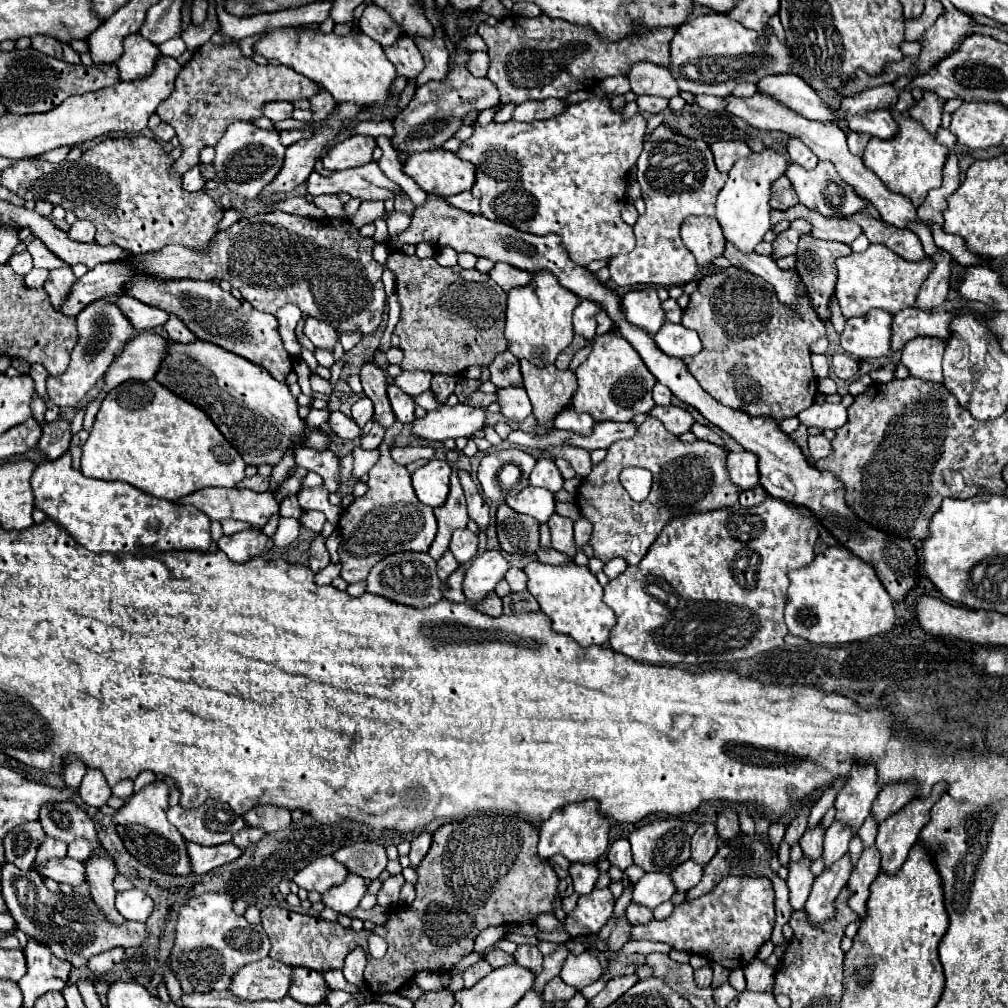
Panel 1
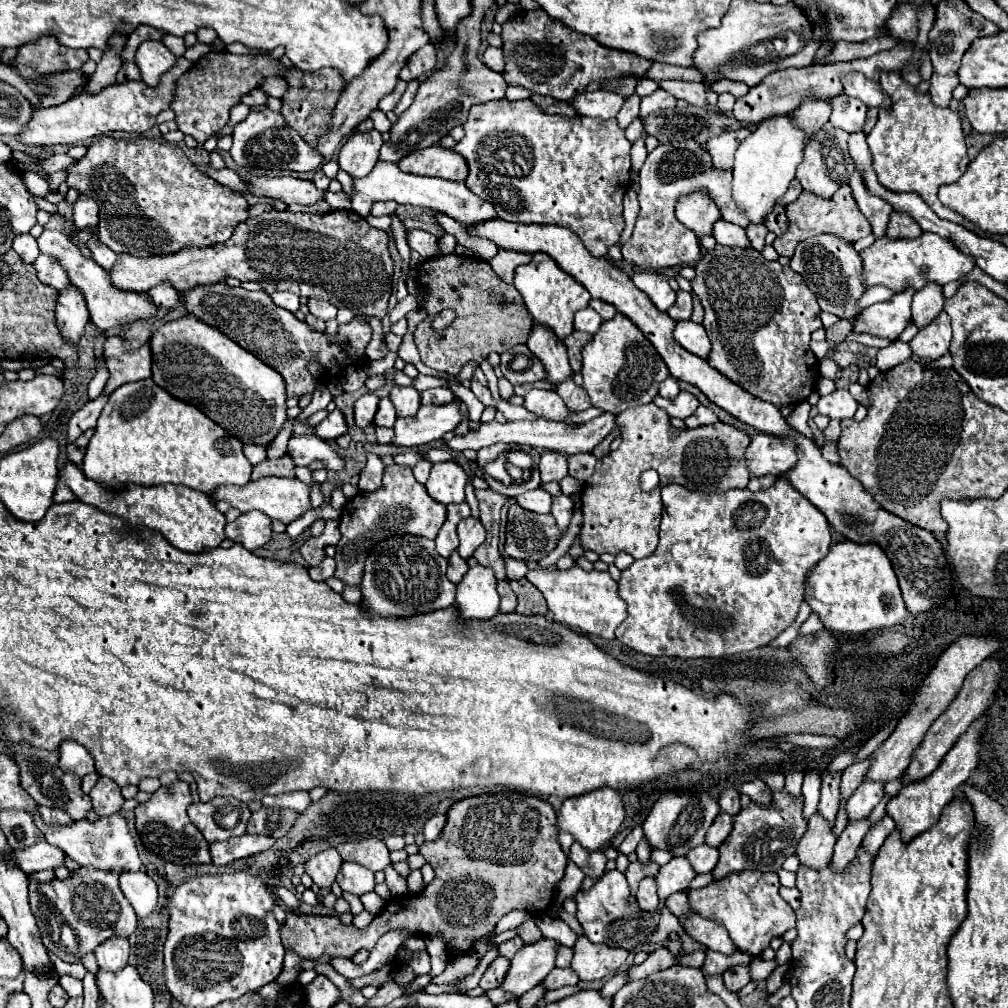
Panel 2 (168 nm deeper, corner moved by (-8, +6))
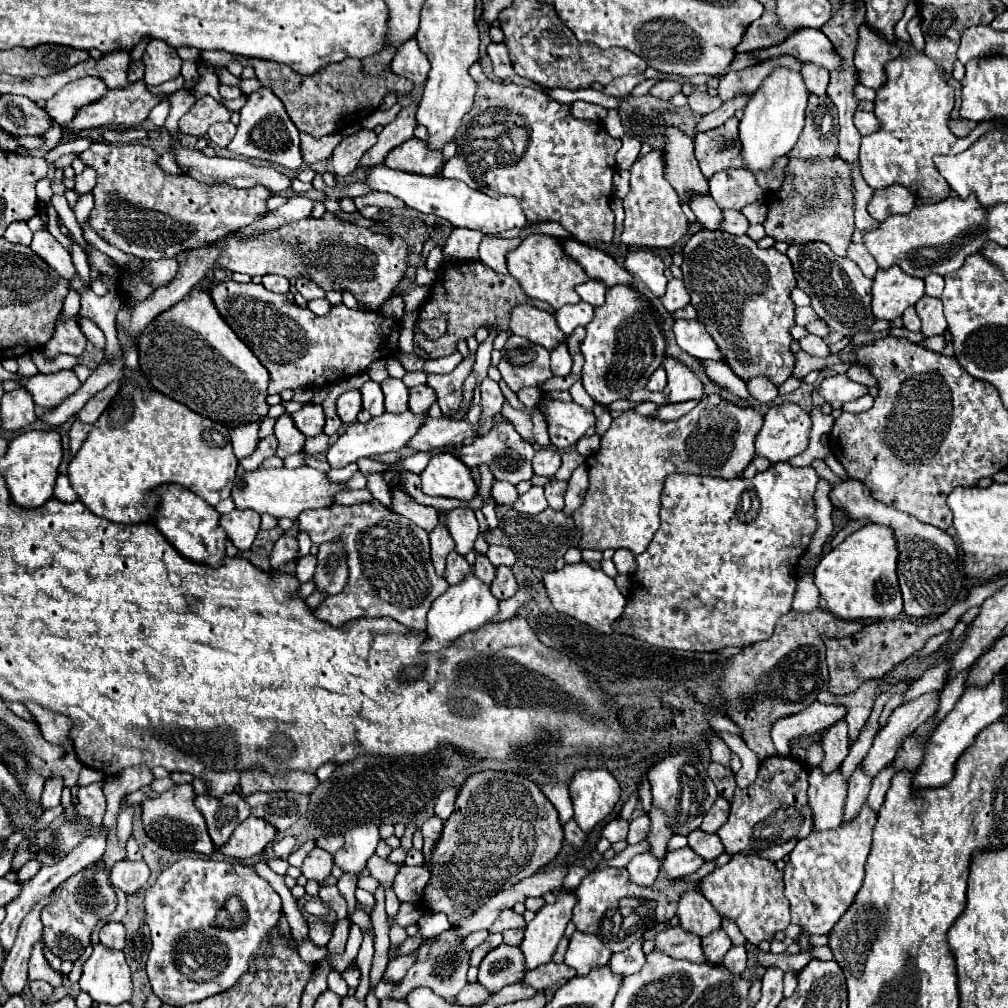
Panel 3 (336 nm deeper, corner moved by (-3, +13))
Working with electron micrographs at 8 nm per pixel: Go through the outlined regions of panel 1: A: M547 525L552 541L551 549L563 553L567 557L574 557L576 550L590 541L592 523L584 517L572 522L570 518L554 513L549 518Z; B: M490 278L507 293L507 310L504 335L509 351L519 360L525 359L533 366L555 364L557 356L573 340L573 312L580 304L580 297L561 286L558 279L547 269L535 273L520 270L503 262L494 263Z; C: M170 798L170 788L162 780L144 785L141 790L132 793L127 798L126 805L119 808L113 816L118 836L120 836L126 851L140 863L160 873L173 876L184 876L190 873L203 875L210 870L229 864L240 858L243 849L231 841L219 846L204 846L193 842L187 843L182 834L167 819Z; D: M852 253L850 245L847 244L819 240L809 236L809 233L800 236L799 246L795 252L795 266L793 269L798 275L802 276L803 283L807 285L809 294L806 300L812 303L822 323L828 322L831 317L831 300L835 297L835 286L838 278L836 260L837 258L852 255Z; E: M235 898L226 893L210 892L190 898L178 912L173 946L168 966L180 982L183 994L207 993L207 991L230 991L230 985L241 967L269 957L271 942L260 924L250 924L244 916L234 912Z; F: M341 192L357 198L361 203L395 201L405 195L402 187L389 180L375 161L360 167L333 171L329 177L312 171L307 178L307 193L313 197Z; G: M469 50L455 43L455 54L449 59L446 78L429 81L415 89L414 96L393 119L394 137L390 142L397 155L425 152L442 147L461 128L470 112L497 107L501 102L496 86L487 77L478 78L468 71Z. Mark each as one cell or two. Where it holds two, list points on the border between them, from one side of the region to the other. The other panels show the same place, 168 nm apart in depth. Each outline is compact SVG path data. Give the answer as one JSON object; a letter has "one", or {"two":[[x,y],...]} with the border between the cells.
{"A":{"two":[[573,522],[572,537],[576,549]]},"B":{"two":[[533,273],[531,279],[525,285],[513,287],[507,293]]},"C":{"two":[[187,843],[186,850],[192,872]]},"D":"one","E":"one","F":"one","G":"one"}

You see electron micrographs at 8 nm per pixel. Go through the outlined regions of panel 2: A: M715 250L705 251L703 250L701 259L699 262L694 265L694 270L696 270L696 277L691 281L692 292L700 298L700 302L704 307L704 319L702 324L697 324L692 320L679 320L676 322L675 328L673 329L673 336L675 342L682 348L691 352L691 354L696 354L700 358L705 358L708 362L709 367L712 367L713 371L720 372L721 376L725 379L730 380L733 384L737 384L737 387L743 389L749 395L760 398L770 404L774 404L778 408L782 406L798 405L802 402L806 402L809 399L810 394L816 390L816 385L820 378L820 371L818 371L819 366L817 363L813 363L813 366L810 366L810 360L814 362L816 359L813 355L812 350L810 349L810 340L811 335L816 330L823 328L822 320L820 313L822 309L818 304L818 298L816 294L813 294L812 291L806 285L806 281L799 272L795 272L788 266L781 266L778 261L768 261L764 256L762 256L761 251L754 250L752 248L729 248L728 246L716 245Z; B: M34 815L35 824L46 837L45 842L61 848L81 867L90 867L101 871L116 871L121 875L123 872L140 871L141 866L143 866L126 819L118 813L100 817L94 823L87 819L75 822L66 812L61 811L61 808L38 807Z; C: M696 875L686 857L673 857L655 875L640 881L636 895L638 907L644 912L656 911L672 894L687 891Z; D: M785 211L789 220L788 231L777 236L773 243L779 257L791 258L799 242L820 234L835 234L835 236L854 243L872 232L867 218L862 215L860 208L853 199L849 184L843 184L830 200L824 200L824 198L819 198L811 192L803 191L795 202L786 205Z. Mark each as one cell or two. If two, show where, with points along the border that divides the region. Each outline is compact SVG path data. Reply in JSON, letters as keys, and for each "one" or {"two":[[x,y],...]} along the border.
{"A":{"two":[[702,324],[710,343],[705,359]]},"B":{"two":[[38,810],[41,820],[46,825],[69,825],[74,822]]},"C":{"two":[[653,875],[655,890],[663,902]]},"D":"one"}

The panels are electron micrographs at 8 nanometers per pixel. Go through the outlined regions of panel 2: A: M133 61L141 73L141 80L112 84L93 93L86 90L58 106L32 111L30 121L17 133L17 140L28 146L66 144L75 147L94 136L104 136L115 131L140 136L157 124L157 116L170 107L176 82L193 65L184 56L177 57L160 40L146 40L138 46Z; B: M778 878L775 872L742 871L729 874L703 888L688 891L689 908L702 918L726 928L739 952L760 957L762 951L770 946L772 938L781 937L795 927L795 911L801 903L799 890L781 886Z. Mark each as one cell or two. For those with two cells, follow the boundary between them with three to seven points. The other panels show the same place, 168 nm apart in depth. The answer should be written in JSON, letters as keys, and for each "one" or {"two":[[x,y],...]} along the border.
{"A":{"two":[[177,57],[173,64],[159,78],[156,85],[150,86],[140,80]]},"B":{"two":[[781,886],[779,889],[781,897],[795,910]]}}

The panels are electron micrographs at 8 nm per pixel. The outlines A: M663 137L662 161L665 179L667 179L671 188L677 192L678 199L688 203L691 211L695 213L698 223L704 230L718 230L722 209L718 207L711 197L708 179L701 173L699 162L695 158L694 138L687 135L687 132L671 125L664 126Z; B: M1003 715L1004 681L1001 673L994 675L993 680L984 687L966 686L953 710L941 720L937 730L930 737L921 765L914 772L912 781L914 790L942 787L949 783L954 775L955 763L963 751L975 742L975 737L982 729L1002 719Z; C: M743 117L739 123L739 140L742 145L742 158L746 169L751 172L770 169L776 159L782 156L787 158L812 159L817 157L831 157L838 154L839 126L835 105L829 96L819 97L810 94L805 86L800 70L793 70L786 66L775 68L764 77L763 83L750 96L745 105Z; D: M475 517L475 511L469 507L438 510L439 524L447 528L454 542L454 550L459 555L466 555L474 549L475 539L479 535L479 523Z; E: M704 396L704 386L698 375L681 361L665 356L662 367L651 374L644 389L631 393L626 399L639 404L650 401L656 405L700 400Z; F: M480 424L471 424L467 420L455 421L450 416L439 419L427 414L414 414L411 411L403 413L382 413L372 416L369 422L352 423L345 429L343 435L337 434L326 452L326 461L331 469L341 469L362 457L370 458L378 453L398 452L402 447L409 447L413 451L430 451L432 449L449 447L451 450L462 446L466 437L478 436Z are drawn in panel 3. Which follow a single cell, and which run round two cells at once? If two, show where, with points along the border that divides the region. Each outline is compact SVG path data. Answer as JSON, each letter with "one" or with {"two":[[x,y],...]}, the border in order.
{"A":{"two":[[709,192],[690,192],[687,195],[687,202]]},"B":"one","C":{"two":[[810,94],[807,98],[800,134],[786,155]]},"D":"one","E":{"two":[[662,367],[666,374],[666,385],[660,391],[654,392],[648,391],[644,387]]},"F":{"two":[[424,414],[418,427],[406,442],[406,445]]}}

